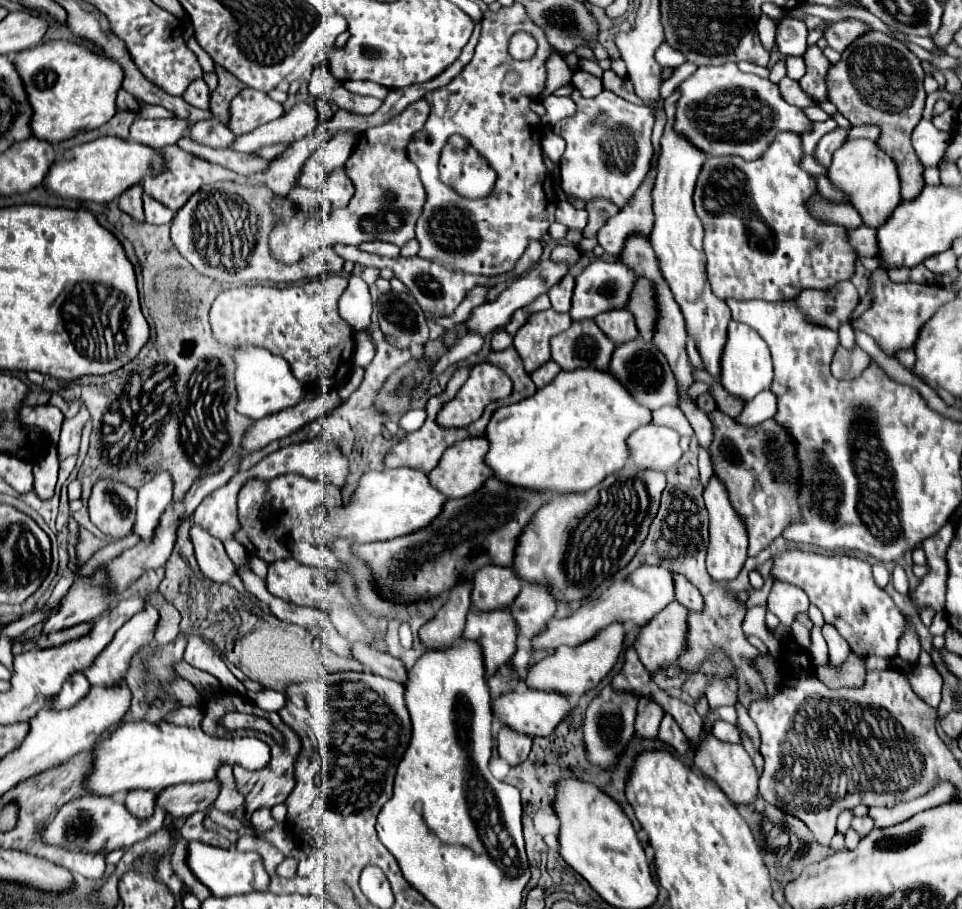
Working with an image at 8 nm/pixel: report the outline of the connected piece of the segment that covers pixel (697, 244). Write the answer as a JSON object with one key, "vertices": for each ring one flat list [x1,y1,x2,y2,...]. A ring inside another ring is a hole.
{"vertices":[[674,91,664,101,668,123,660,141,662,155,658,159,658,177,652,191,656,221,650,235,650,245,658,259,660,271,674,295,674,301,686,319,686,329,696,339,708,373,712,377,718,377,718,359,722,357,722,343,726,341,726,327,732,317,726,303,710,291,710,283,706,279,706,255,702,255,702,223,698,223,692,203,694,183,698,179,702,163,706,161,706,155,692,147,692,143,682,141,680,135,672,133,674,101,678,101,678,91]]}

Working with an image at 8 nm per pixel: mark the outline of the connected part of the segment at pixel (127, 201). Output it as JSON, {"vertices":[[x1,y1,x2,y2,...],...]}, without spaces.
{"vertices":[[130,187,130,191,122,193,118,199,118,207,130,215,134,221,144,221,142,211,142,187]]}

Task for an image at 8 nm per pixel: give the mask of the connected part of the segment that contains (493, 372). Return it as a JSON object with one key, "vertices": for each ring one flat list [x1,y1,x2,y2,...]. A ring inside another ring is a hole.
{"vertices":[[488,363,476,365,464,387,438,411,440,427,468,427,482,417,484,407,512,393,510,377]]}

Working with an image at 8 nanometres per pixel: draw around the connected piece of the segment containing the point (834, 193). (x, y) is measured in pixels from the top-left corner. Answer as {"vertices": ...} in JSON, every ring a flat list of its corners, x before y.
{"vertices":[[819,175,814,177,814,179,816,181,818,192,826,199,829,199,835,203,848,203,848,196,839,189,835,188,827,177]]}

